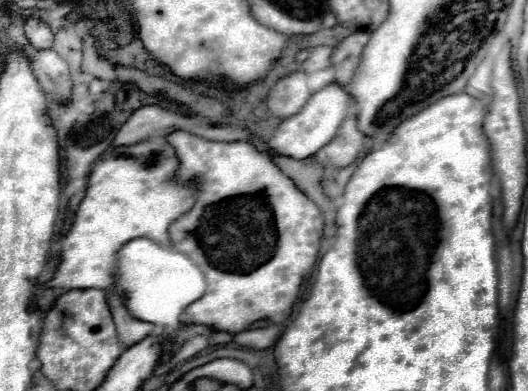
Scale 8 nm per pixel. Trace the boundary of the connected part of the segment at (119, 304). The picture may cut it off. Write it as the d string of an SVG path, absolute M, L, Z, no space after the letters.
M110 294L108 302L110 302L110 310L114 314L114 324L116 324L122 348L130 348L154 332L154 326L150 326L148 322L138 322L134 318L130 318L130 314L124 308L124 302L116 294Z

